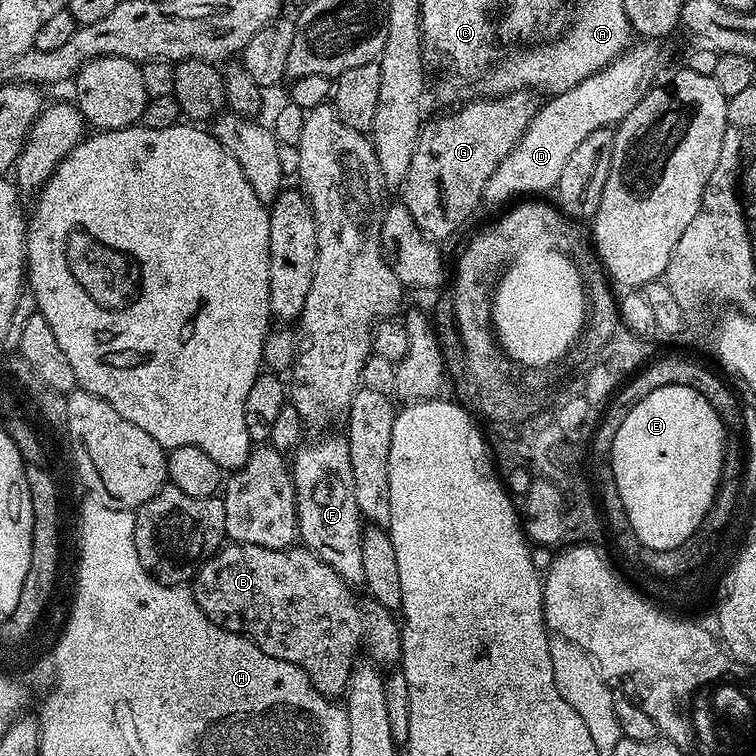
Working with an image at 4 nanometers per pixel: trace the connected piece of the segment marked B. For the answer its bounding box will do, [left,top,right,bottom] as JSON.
[190,543,401,698]

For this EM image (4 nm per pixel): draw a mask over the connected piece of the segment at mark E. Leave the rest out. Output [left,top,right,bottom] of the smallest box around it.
[610,386,726,550]

